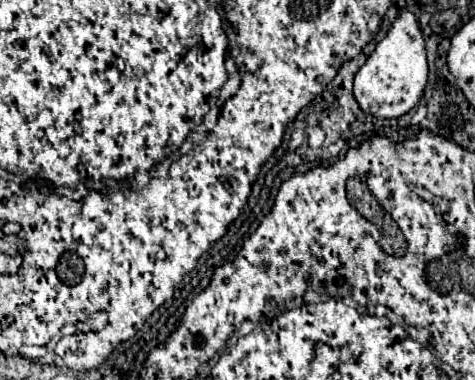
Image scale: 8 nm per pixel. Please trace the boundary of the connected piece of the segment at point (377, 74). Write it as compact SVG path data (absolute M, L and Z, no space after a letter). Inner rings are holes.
M401 10L389 34L377 44L365 66L355 74L353 96L365 114L395 120L415 108L423 96L428 81L429 67L425 58L425 40L417 18L409 10Z

